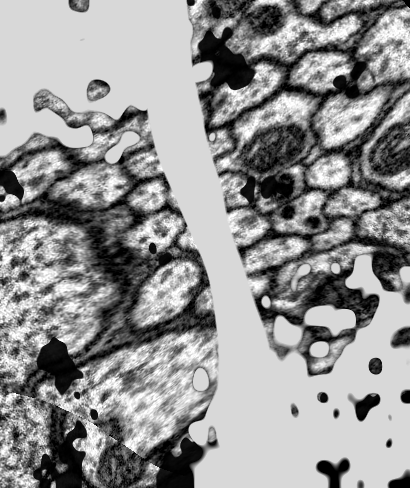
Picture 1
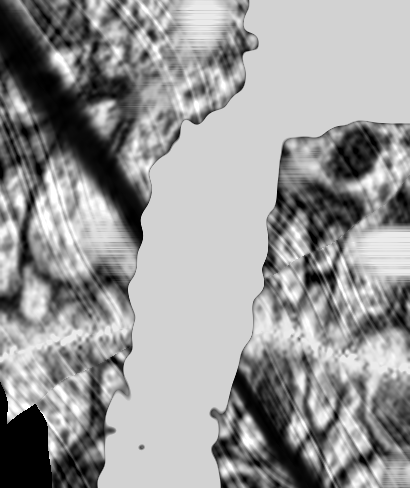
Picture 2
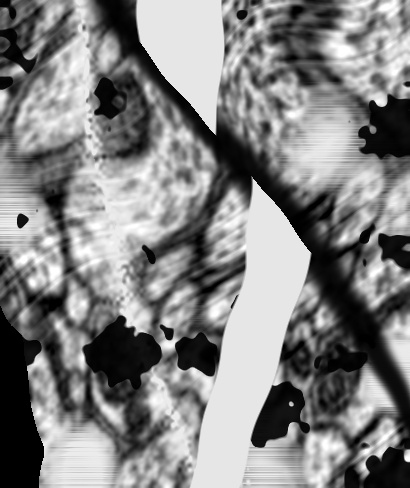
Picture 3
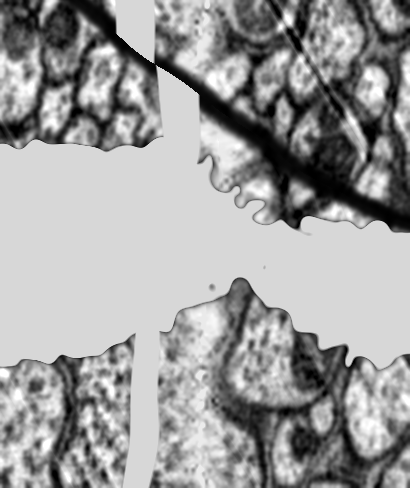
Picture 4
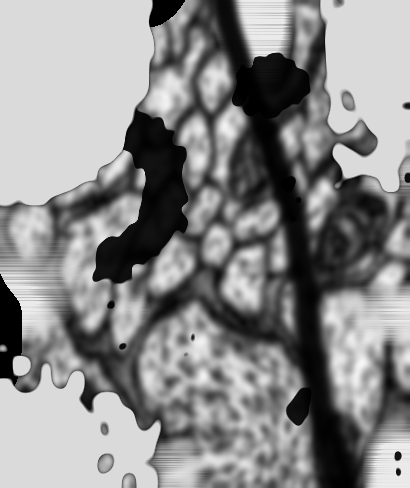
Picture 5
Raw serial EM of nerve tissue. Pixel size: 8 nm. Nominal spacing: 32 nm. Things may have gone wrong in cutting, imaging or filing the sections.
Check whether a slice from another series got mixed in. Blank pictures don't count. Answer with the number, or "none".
none

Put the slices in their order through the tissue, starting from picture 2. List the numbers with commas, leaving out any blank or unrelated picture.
2, 5, 3, 1, 4

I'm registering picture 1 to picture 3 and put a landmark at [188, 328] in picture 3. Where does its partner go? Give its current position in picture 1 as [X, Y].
[273, 239]

